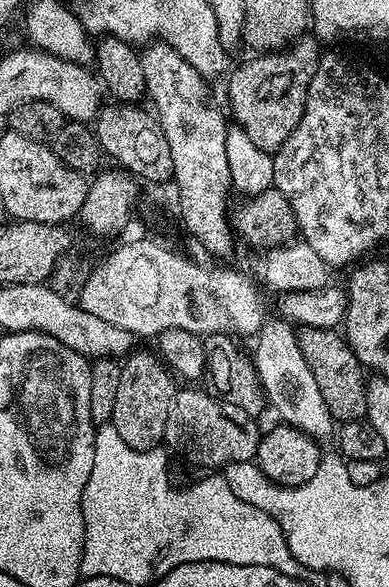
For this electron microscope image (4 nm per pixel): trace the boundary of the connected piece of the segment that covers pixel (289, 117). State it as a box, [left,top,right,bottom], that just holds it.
[226,35,322,151]

